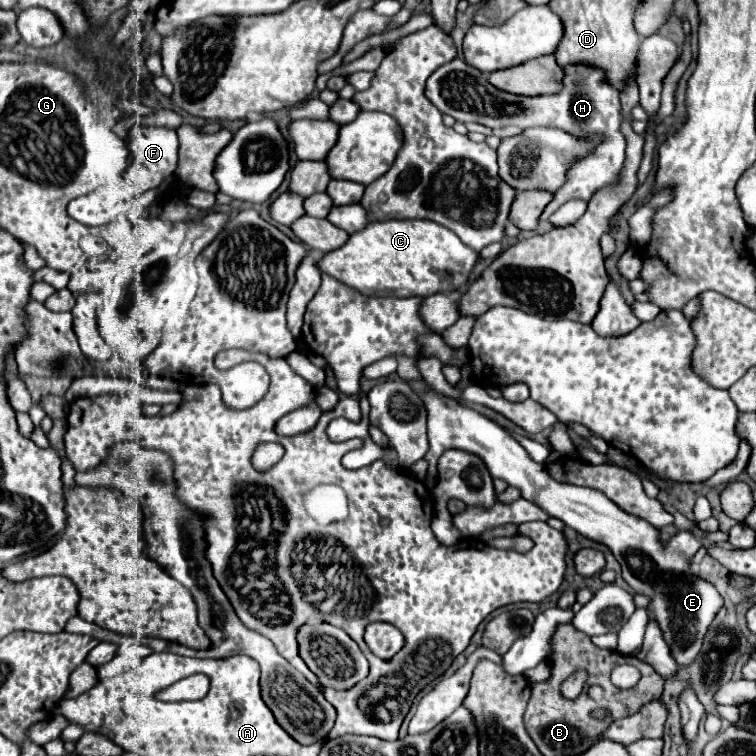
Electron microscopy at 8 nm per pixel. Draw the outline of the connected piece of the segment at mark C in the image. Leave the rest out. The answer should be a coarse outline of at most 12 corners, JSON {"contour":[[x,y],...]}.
{"contour":[[430,220],[368,222],[320,270],[364,294],[462,290],[480,254]]}

